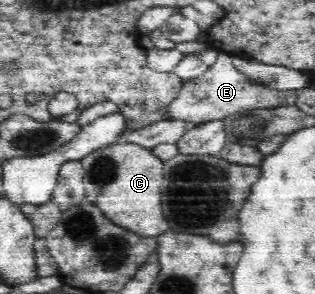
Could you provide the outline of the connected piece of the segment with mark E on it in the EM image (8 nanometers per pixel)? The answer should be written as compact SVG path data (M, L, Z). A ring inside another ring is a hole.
M219 52L216 62L209 67L209 71L193 82L183 84L176 99L163 105L159 113L168 120L194 121L198 123L223 120L232 115L246 110L278 109L278 107L294 107L297 102L297 92L278 93L265 87L256 87L250 84L240 72L233 67L233 58Z

